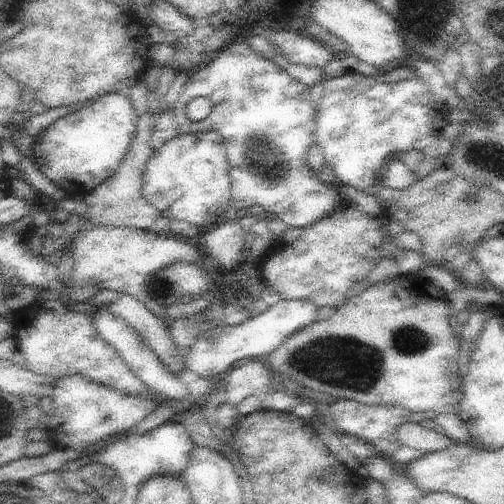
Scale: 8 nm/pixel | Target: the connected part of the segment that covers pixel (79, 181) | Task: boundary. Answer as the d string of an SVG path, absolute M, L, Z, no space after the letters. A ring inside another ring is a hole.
M112 92L106 94L89 102L85 108L62 116L56 122L50 124L44 132L38 134L35 138L31 158L37 168L50 181L54 182L58 188L64 190L69 196L74 194L84 196L114 177L136 136L140 115L141 108L131 102L127 93Z

